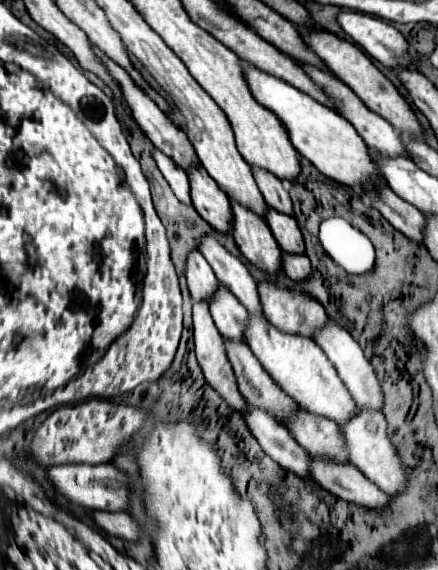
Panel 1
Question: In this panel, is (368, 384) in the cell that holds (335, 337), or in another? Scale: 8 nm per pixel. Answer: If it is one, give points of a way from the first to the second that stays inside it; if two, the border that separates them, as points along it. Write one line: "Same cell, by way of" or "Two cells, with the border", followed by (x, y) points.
Same cell, by way of (352, 361)

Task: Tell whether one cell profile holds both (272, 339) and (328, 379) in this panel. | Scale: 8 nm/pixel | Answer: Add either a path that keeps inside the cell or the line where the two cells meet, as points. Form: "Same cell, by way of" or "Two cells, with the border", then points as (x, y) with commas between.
Same cell, by way of (325, 373)

